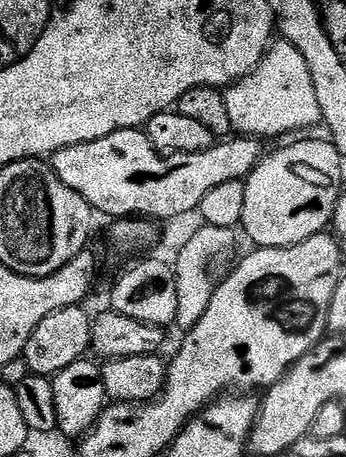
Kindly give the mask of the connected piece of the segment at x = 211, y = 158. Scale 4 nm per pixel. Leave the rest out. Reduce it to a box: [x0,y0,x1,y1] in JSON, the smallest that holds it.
[50,128,262,223]

